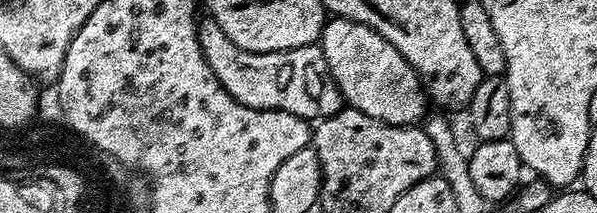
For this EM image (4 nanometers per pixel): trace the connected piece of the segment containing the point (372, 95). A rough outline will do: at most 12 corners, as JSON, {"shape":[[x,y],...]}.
{"shape":[[335,16],[321,45],[348,107],[428,117],[419,73],[373,28]]}

